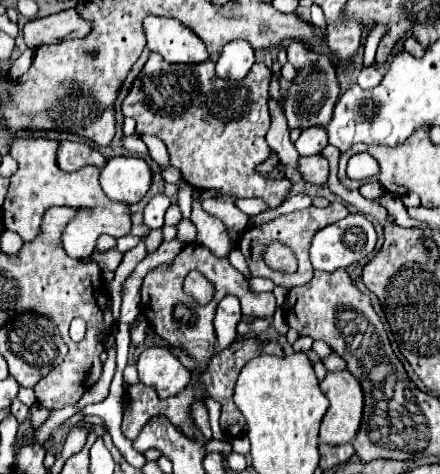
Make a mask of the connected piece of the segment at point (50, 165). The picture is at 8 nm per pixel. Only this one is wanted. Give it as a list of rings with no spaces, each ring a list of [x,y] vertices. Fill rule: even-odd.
[[[36,138],[36,140],[14,140],[10,148],[10,156],[18,162],[18,172],[10,178],[10,188],[2,206],[2,222],[20,234],[24,242],[36,238],[42,224],[44,212],[50,206],[70,206],[76,208],[76,216],[68,222],[62,245],[68,256],[75,259],[88,258],[94,252],[94,242],[98,236],[108,234],[112,238],[120,238],[130,234],[132,220],[130,220],[130,208],[124,202],[112,202],[106,198],[98,184],[98,168],[96,166],[84,166],[78,172],[66,174],[60,168],[56,168],[56,140]]]

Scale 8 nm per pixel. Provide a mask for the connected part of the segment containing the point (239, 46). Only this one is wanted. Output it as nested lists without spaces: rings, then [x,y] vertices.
[[[246,40],[228,42],[216,62],[216,74],[228,80],[242,80],[254,64],[254,50]]]

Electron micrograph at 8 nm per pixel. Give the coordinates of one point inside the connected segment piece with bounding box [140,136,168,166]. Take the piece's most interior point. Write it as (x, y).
(155, 145)

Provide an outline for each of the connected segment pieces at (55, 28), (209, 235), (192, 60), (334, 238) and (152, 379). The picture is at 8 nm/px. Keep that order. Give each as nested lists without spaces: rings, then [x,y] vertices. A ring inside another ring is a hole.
[[[64,10],[56,16],[36,18],[24,26],[24,42],[30,50],[36,50],[42,44],[52,44],[64,38],[86,38],[90,26],[86,20],[80,20],[76,10]]]
[[[196,188],[192,190],[192,214],[190,214],[192,224],[198,228],[198,242],[204,244],[216,258],[228,258],[232,250],[232,238],[222,220],[202,210],[200,194],[202,192]]]
[[[148,16],[144,20],[148,50],[160,54],[170,64],[200,64],[208,60],[204,42],[178,20]]]
[[[348,214],[344,220],[330,224],[316,232],[310,248],[310,260],[316,270],[334,272],[338,268],[348,268],[350,264],[366,258],[372,254],[377,243],[377,233],[372,222],[362,214]]]
[[[150,346],[138,356],[138,380],[144,386],[154,388],[158,398],[170,398],[188,386],[188,382],[192,380],[192,374],[166,346]]]

